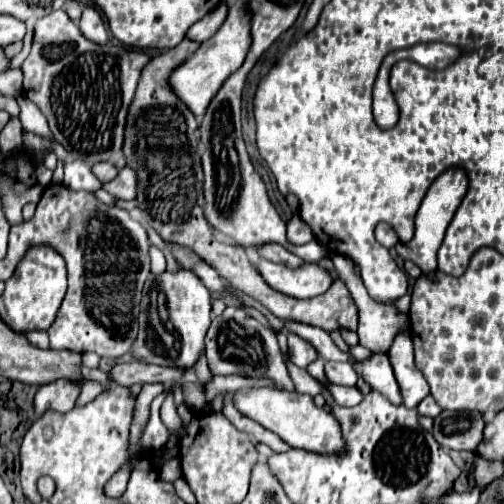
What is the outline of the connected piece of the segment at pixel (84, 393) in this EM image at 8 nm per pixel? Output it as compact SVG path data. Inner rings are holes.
M86 381L86 385L82 387L82 391L80 391L80 395L78 395L78 401L76 401L76 405L80 407L80 405L86 405L86 403L90 403L96 395L100 395L102 393L102 385L98 383L98 381Z

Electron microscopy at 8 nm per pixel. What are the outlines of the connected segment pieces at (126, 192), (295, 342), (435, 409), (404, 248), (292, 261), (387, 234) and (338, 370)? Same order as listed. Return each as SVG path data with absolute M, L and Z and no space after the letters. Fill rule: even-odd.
M130 167L120 169L120 173L102 185L104 191L108 191L110 195L114 195L116 199L134 199L136 195L136 171L132 171Z
M288 335L288 347L290 347L290 359L298 367L308 367L312 361L318 359L318 351L312 343L300 339L298 335Z
M424 397L420 403L418 403L418 415L424 415L424 417L436 417L442 409L438 407L438 403L434 401L434 397Z
M450 169L442 173L426 193L422 205L416 213L416 233L410 243L398 243L396 251L402 259L414 261L424 273L432 273L436 269L436 251L444 239L444 231L450 225L450 219L454 217L454 211L458 209L458 203L462 201L462 195L466 195L468 179L462 169Z
M268 243L266 247L258 247L256 251L258 251L260 257L270 259L270 261L274 261L274 263L282 263L282 265L286 265L286 267L302 267L302 265L306 263L306 261L302 261L300 257L292 255L290 251L282 249L282 247L278 247L278 245L272 245L272 243Z
M378 223L378 227L376 227L376 239L384 245L384 247L394 247L400 239L398 239L398 235L396 235L396 231L388 225L388 223Z
M336 361L326 363L326 377L332 383L350 385L350 387L354 387L358 381L358 373L354 371L354 367L350 363L336 363Z

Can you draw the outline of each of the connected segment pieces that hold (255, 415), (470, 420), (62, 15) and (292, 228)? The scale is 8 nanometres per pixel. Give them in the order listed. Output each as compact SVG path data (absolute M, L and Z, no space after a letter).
M262 387L250 389L246 395L242 395L242 391L236 391L234 401L240 413L258 421L262 427L276 433L282 441L286 441L294 449L304 449L318 455L340 455L346 451L346 441L342 437L342 429L336 417L330 411L316 407L310 395Z
M442 411L434 419L432 435L442 447L476 453L484 435L484 427L486 421L480 411Z
M58 9L50 15L42 17L34 25L34 43L32 51L22 63L24 73L24 95L38 105L38 109L44 113L44 117L50 123L50 129L54 133L54 139L64 145L68 155L72 159L84 159L88 165L110 161L114 153L122 149L124 139L124 123L126 123L126 111L128 105L134 99L134 91L140 79L142 69L150 57L146 53L128 51L124 47L116 45L96 45L90 43L78 29L78 25L66 15L66 11Z
M294 215L288 221L288 239L294 245L302 245L302 243L308 243L308 241L314 239L314 233L312 233L310 225L306 221L302 221L300 215Z

